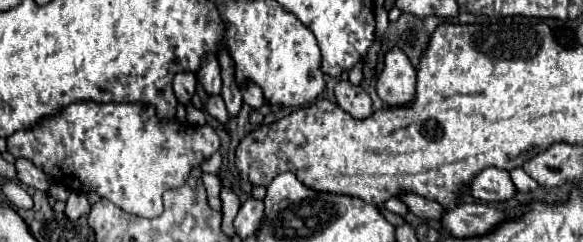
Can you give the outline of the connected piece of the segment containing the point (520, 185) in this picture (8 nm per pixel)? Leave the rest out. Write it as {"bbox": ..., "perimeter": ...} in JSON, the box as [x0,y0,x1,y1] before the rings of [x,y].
{"bbox":[511,167,539,193],"perimeter":[[[517,167],[517,169],[511,171],[511,179],[513,179],[513,183],[517,185],[517,189],[519,189],[521,193],[529,193],[529,191],[535,191],[535,189],[539,187],[537,181],[531,179],[521,167]]]}

